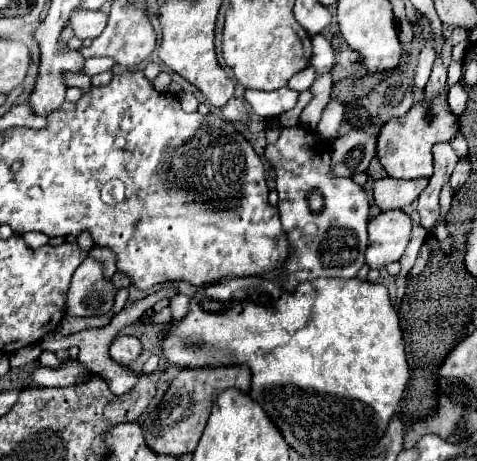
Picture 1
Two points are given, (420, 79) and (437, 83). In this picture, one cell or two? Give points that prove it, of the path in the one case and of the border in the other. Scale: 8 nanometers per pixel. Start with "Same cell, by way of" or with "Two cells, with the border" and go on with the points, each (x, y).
Two cells, with the border (425, 89), (438, 51)

